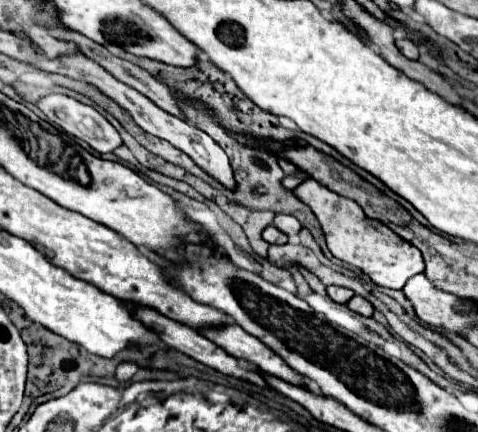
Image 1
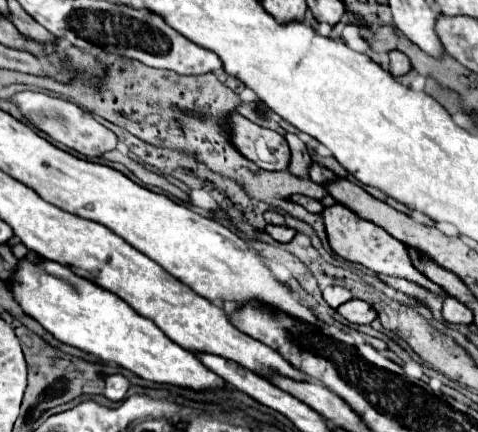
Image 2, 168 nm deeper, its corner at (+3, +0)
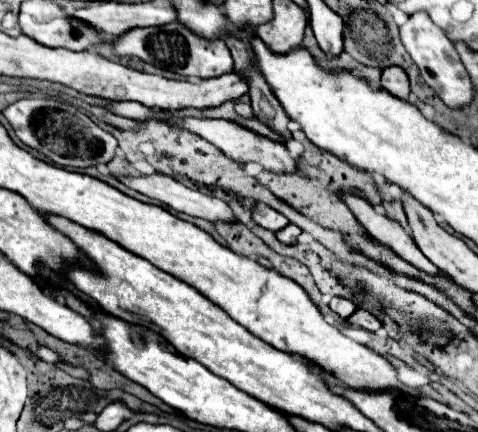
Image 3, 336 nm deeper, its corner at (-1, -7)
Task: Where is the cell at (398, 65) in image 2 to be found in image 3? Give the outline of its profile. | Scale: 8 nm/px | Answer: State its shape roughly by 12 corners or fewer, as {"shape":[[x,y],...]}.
{"shape":[[385,68],[381,88],[401,100],[409,96],[407,74]]}

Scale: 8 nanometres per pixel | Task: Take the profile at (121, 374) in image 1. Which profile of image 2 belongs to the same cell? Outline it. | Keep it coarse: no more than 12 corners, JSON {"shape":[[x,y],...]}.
{"shape":[[121,373],[105,379],[105,397],[121,401],[129,379]]}

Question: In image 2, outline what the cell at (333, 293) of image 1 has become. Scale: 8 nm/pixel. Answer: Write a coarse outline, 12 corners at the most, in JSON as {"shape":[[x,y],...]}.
{"shape":[[325,287],[323,299],[333,309],[353,297],[345,287]]}

